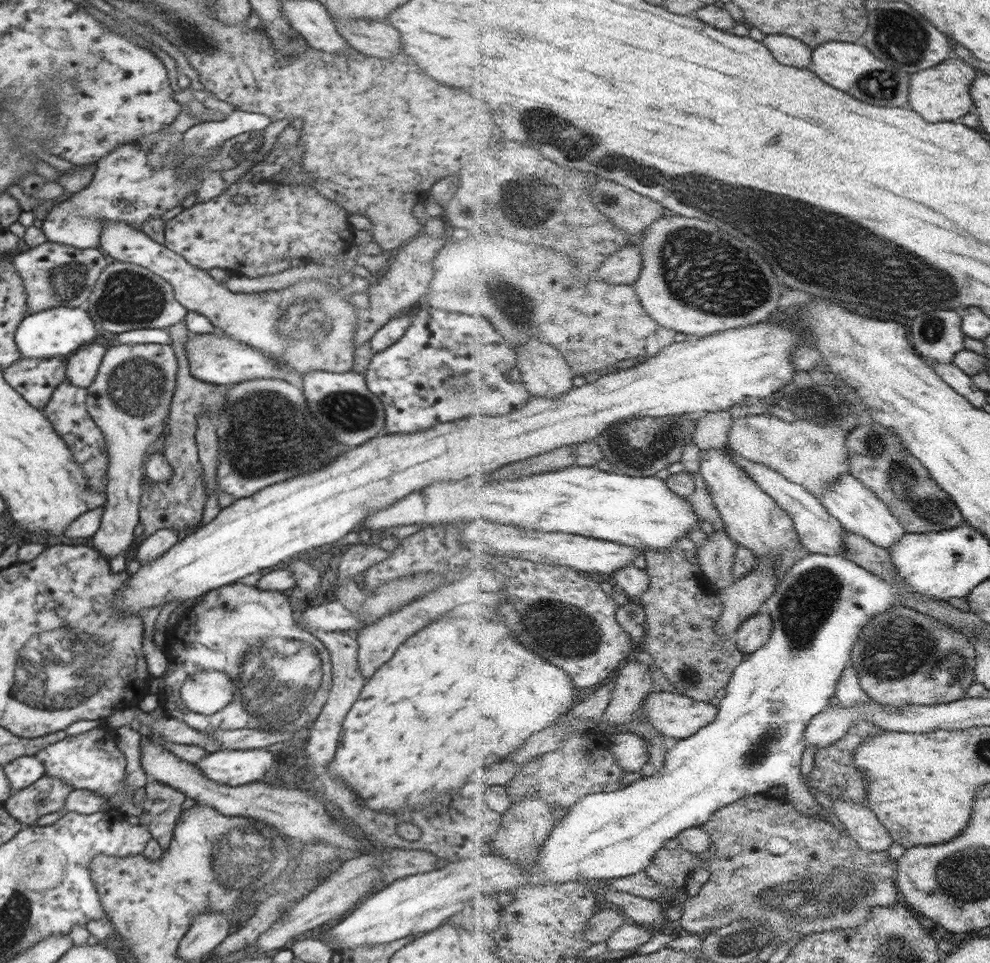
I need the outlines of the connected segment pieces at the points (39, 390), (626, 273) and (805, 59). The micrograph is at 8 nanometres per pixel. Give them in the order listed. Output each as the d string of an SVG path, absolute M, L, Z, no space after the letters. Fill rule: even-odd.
M22 357L3 369L3 378L28 404L43 409L54 390L67 379L66 369L56 357Z
M626 246L610 256L596 275L610 285L638 284L644 271L644 249L642 246Z
M770 34L767 35L765 44L782 64L805 69L810 68L813 64L815 49L795 36Z

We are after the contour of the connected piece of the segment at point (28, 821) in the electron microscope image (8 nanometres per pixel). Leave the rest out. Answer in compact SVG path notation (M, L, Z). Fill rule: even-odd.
M44 775L36 783L15 792L4 803L5 809L24 826L36 824L44 814L62 810L68 795L74 790L64 780Z

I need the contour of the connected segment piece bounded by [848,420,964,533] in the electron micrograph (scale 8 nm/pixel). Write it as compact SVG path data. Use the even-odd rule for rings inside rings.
M867 420L849 433L848 442L853 475L862 479L873 491L877 491L887 501L895 515L900 517L904 527L908 529L908 533L940 532L963 524L963 514L960 514L960 510L956 508L955 500L943 488L940 488L939 484L936 484L926 465L905 447L900 435L893 428L873 420Z

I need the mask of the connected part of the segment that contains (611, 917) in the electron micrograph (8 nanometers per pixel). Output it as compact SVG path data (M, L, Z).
M623 908L600 910L591 918L587 927L587 939L594 944L608 943L611 936L614 936L629 921L631 920Z

